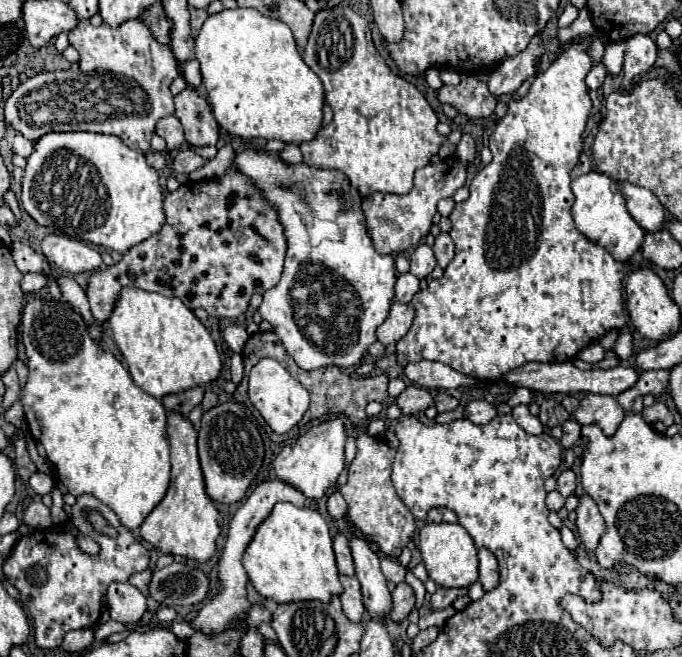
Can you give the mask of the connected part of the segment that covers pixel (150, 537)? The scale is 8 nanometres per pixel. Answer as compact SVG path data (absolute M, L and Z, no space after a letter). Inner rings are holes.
M169 411L167 437L171 443L171 483L161 503L145 517L141 525L141 537L155 549L171 553L175 557L209 561L217 549L215 541L219 537L223 519L205 493L203 473L197 457L197 431L185 415Z

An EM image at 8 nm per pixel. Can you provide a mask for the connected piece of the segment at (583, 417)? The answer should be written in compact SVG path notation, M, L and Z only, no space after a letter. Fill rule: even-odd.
M587 393L581 399L579 409L571 417L579 425L599 425L603 429L603 433L611 435L619 427L619 421L623 421L625 413L615 397Z

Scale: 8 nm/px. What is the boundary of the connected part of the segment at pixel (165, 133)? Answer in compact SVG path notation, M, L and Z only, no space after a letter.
M167 115L167 117L161 117L157 121L157 135L161 135L165 141L167 141L167 147L169 149L177 149L183 145L185 137L183 137L183 127L179 123L179 119L175 115Z

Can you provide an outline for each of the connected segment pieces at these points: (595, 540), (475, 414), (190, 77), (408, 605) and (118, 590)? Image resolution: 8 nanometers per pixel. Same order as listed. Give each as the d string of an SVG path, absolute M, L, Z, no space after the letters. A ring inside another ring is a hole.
M589 495L579 497L579 507L575 513L577 513L577 521L575 521L577 531L579 531L579 537L585 545L585 549L595 551L599 545L599 539L603 537L603 533L607 529L595 501Z
M481 399L481 401L471 401L471 403L465 405L465 417L467 417L469 421L473 421L475 425L485 425L485 423L489 423L495 415L497 415L495 407L493 407L491 403L483 401L483 399Z
M193 59L183 67L183 77L185 81L195 87L195 89L203 89L203 81L201 81L201 71L199 71L199 61Z
M405 581L397 585L397 589L393 591L393 611L389 615L391 621L403 621L411 609L415 607L415 593L411 589L411 585L407 585Z
M111 583L107 589L111 619L119 623L137 623L147 611L145 595L131 583Z

